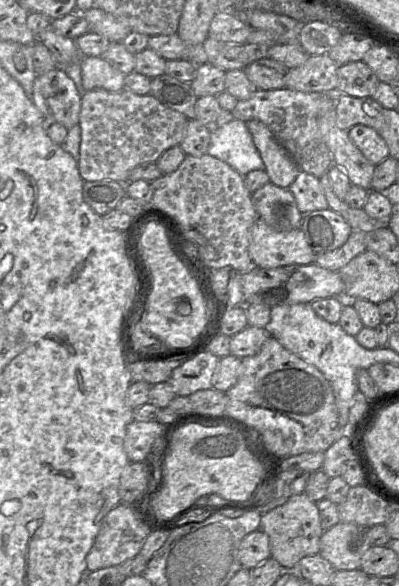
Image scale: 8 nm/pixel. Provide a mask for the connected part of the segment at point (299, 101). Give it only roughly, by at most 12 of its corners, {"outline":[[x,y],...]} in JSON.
{"outline":[[256,90],[231,113],[265,124],[301,171],[333,165],[320,118],[336,94]]}

